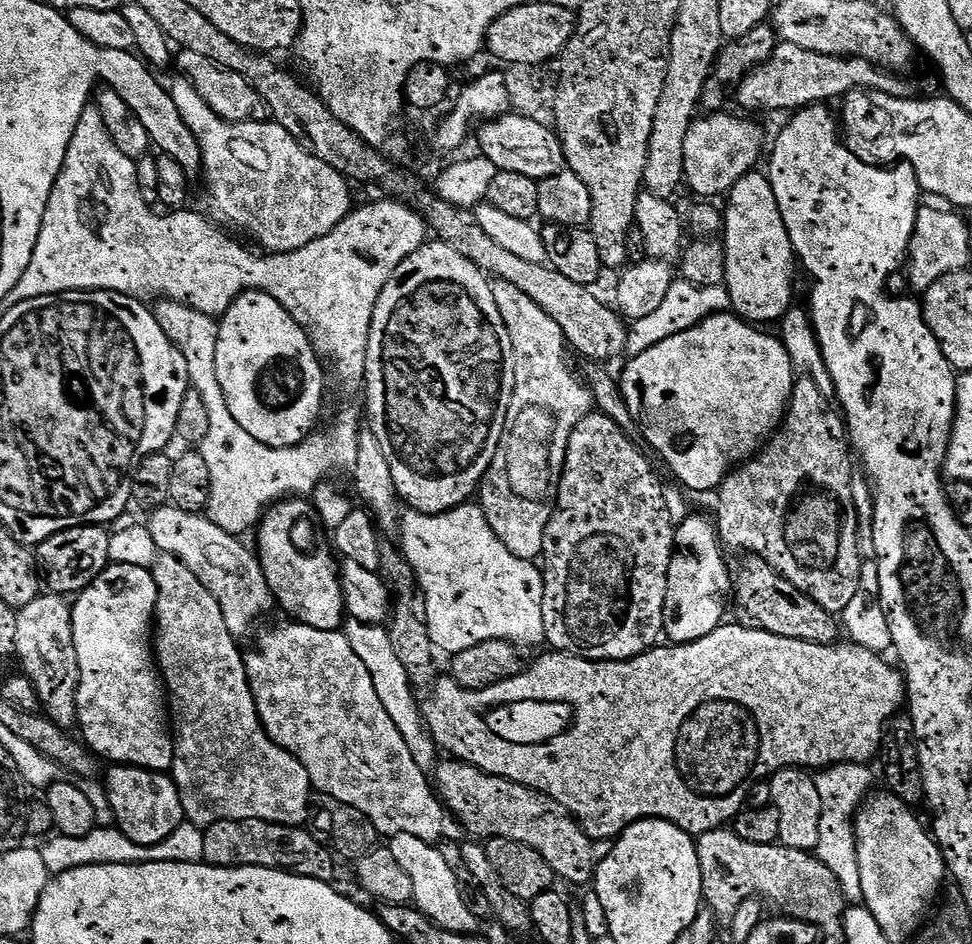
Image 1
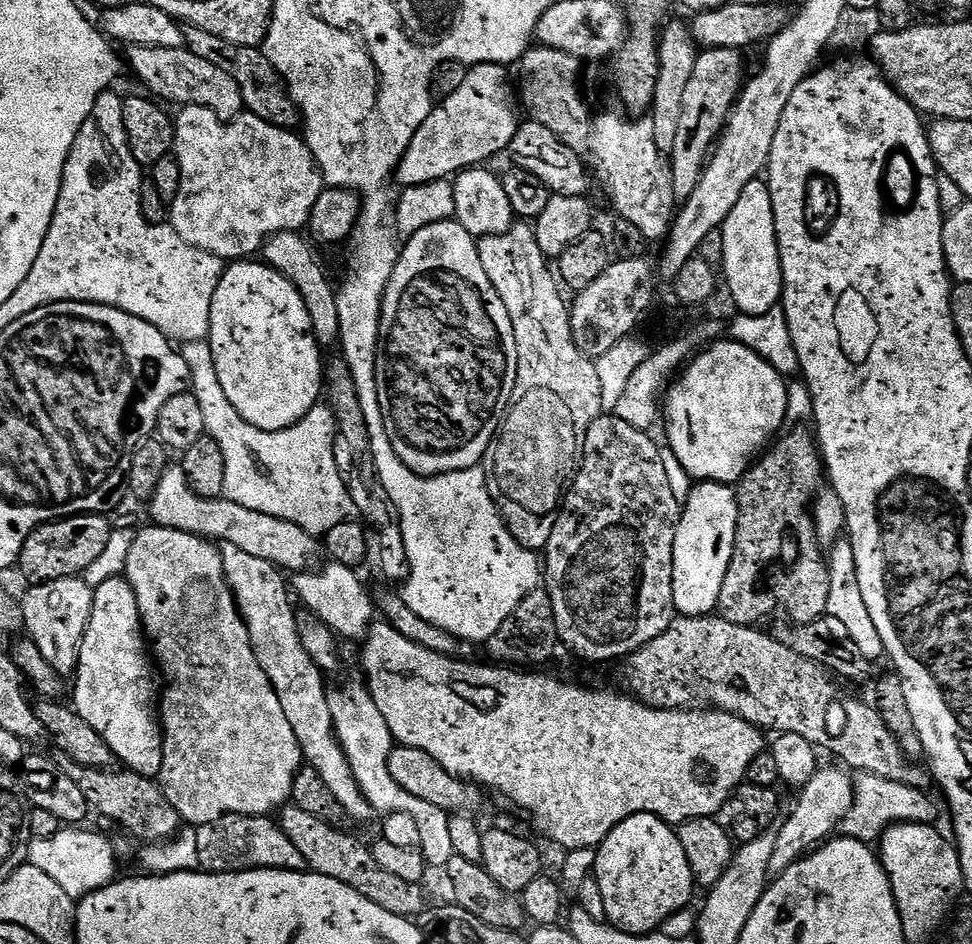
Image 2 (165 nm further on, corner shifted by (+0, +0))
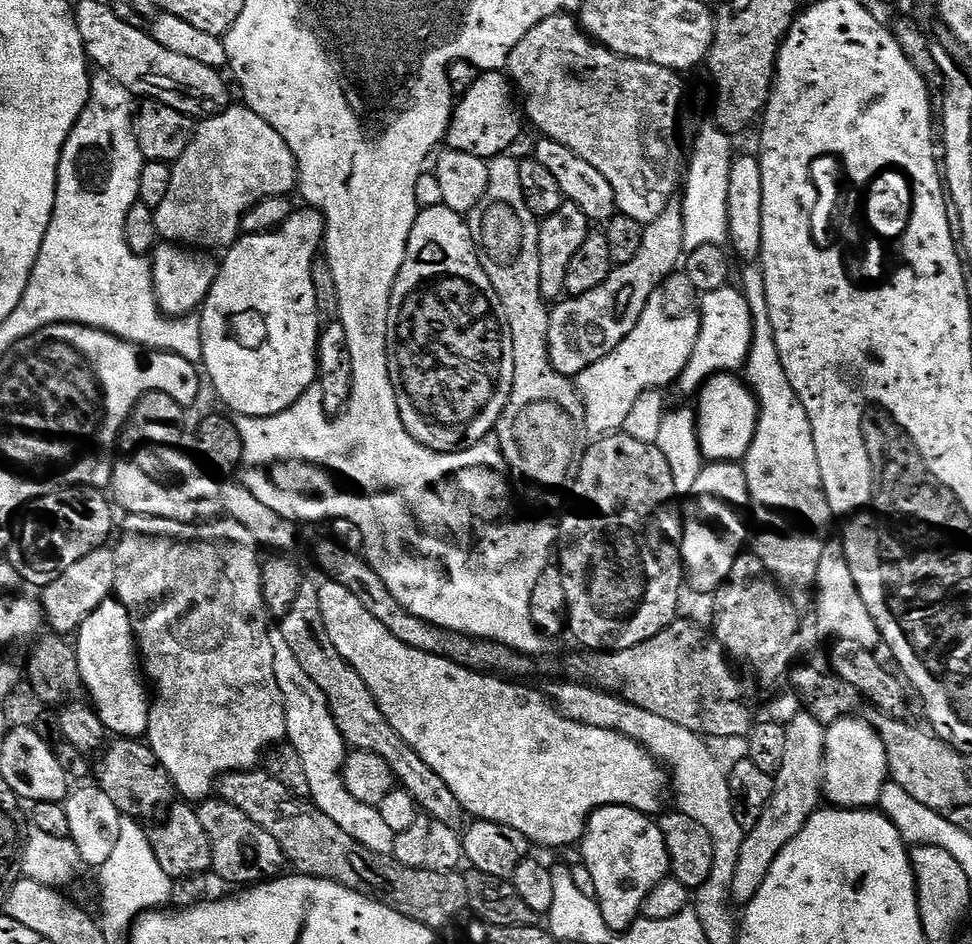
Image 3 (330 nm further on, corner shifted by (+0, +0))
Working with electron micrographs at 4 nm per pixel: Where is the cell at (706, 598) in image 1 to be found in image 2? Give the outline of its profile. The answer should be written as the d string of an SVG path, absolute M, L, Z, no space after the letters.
M700 482L683 501L674 538L674 606L681 616L710 616L717 611L722 582L730 570L738 530L735 487Z

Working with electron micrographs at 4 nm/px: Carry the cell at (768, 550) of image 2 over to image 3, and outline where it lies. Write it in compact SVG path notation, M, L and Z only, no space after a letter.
M742 554L736 559L730 574L711 600L715 643L733 661L749 664L762 683L776 684L784 675L785 679L797 663L795 660L799 658L800 647L804 644L800 637L801 613L792 603L789 593L768 575L755 554Z

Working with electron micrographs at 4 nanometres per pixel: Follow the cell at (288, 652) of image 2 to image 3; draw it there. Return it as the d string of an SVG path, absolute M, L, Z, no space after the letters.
M278 630L270 631L270 646L274 646L274 678L278 678L280 692L284 695L284 709L286 710L286 737L287 743L298 750L302 758L302 767L306 769L306 782L310 782L310 800L316 805L330 822L335 822L354 842L362 842L366 850L374 850L374 854L391 856L394 850L394 838L396 832L390 830L388 823L382 819L379 807L366 802L358 802L346 790L344 785L344 757L350 749L344 743L342 734L330 714L328 704L324 701L324 695L318 690L318 686L302 670L298 658L294 658L294 650L286 643L286 638Z

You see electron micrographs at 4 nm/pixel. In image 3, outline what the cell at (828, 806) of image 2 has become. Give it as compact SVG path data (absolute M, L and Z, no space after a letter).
M851 714L836 720L827 725L824 741L826 750L824 751L824 787L822 796L829 805L838 808L866 808L871 809L879 805L880 795L885 784L889 783L888 755L886 746L882 746L882 738L878 735L875 727L864 720L855 720Z

